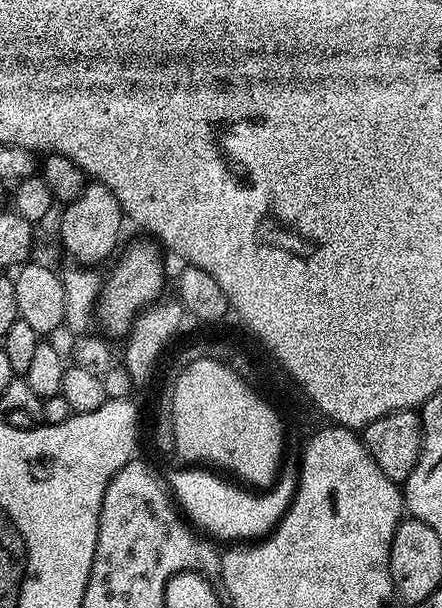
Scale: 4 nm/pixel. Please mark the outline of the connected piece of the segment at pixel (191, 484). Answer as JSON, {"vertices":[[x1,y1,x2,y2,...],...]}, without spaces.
{"vertices":[[180,468,184,469,170,470,168,477,166,473,166,484,175,504,201,534,217,542,228,541,224,543,252,543,267,537,287,513,298,484,293,474,291,477,281,472,278,480,267,491,249,491,207,468]]}

